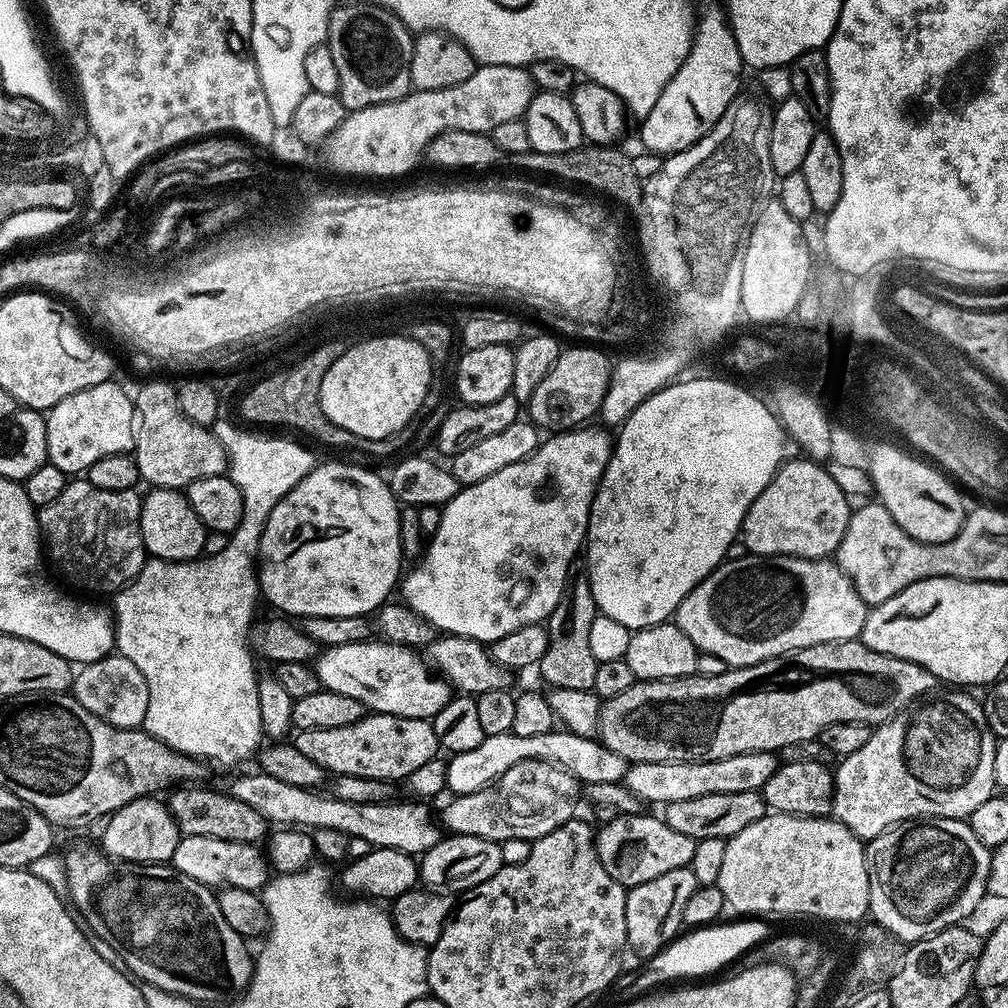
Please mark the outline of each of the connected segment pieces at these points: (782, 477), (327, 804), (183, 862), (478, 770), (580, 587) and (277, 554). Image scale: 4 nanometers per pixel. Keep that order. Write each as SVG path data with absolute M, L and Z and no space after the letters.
M809 458L802 460L785 459L774 478L758 494L758 498L750 506L744 519L742 539L748 547L749 553L754 556L807 556L809 558L828 558L839 549L842 538L846 534L848 517L850 515L849 497L834 482L828 473L827 467Z
M255 772L236 779L229 785L229 792L239 801L254 807L271 823L284 826L297 826L315 830L320 827L340 830L350 837L364 838L373 847L400 849L415 856L423 855L442 839L441 827L430 822L427 803L390 802L375 800L370 803L346 802L331 795L320 795L313 789L300 788L281 782L263 772Z
M181 835L178 850L174 850L170 863L176 871L186 874L186 878L194 878L194 882L207 884L213 890L223 886L260 892L270 879L269 862L257 845L222 838Z
M553 730L546 734L534 734L534 738L522 738L510 731L485 736L478 746L474 746L474 750L455 753L447 761L447 791L452 791L456 796L474 794L495 784L499 776L510 770L510 766L516 766L523 760L550 760L553 764L560 764L584 786L592 783L621 783L630 767L623 754L605 748L596 738L579 736L567 730Z
M573 563L568 570L568 583L564 585L564 593L558 598L558 606L546 621L550 646L546 648L546 654L542 654L538 671L548 683L549 689L593 691L597 662L590 650L590 628L597 615L585 565Z
M328 460L325 462L317 463L316 467L314 467L293 489L289 490L288 493L285 494L284 497L278 502L276 506L272 510L270 510L269 518L267 522L265 522L265 528L262 530L261 534L261 542L258 551L258 575L259 575L259 591L262 593L263 599L268 599L270 603L273 604L274 607L277 608L277 613L287 614L292 618L305 618L309 616L365 616L367 617L369 614L375 613L377 609L381 607L389 599L388 596L392 592L392 587L397 587L398 581L401 579L402 571L400 572L400 560L402 561L402 549L400 546L400 514L402 508L398 503L395 494L389 488L389 481L385 479L384 476L380 477L378 473L371 472L368 468L363 468L360 464L347 464L344 460Z

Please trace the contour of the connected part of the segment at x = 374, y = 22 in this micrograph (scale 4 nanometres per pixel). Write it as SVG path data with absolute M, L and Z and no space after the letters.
M368 2L368 4L337 3L330 14L326 43L338 70L338 95L345 109L357 112L366 106L394 102L408 95L412 88L410 58L413 39L413 33L408 31L408 27L393 12L379 8L374 2Z

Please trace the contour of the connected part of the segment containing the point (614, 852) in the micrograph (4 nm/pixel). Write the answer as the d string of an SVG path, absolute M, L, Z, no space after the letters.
M613 815L613 820L606 821L594 836L596 853L602 866L606 866L606 874L625 889L650 882L669 870L689 867L694 858L696 841L686 838L686 834L678 834L678 830L670 830L659 815L646 815Z

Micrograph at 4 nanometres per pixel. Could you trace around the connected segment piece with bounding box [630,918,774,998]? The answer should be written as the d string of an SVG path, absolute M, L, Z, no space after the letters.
M742 918L740 922L717 922L713 925L703 925L683 933L663 952L651 957L648 968L642 971L630 986L630 996L638 998L649 993L652 989L661 987L664 982L678 978L706 978L734 961L738 956L743 957L752 949L759 947L774 934L774 929L762 918Z

